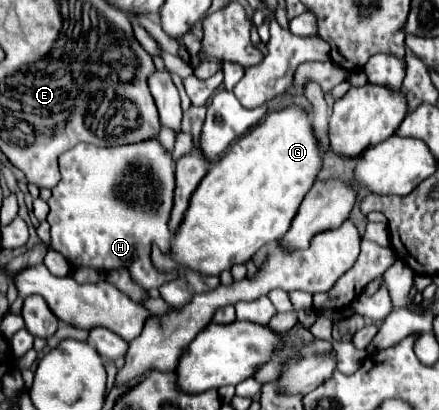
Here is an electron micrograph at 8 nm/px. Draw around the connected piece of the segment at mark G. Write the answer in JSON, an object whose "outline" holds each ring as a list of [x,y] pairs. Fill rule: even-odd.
{"outline":[[[291,105],[269,113],[265,121],[239,137],[231,151],[211,165],[191,197],[185,219],[171,243],[171,253],[163,255],[153,247],[153,263],[165,271],[189,267],[205,275],[219,275],[237,263],[245,263],[263,245],[279,241],[289,231],[321,165],[323,151],[313,133],[309,111]]]}

